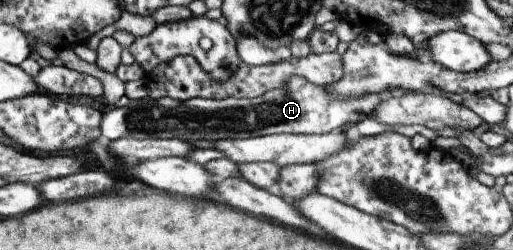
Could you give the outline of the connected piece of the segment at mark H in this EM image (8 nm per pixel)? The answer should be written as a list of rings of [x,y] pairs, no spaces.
[[[292,76],[282,90],[270,90],[262,96],[253,99],[237,99],[228,97],[225,99],[204,99],[196,97],[185,102],[174,100],[170,97],[154,98],[146,97],[138,100],[130,99],[125,107],[118,107],[115,110],[110,108],[108,112],[102,113],[100,130],[103,133],[104,142],[118,140],[118,138],[137,139],[172,139],[178,138],[187,142],[198,140],[236,140],[273,135],[278,133],[292,134],[316,134],[321,135],[330,131],[349,130],[353,124],[371,117],[374,108],[395,93],[383,92],[382,94],[366,94],[362,98],[350,98],[350,100],[332,100],[326,94],[326,85],[316,86],[310,84],[309,80],[302,76]]]

